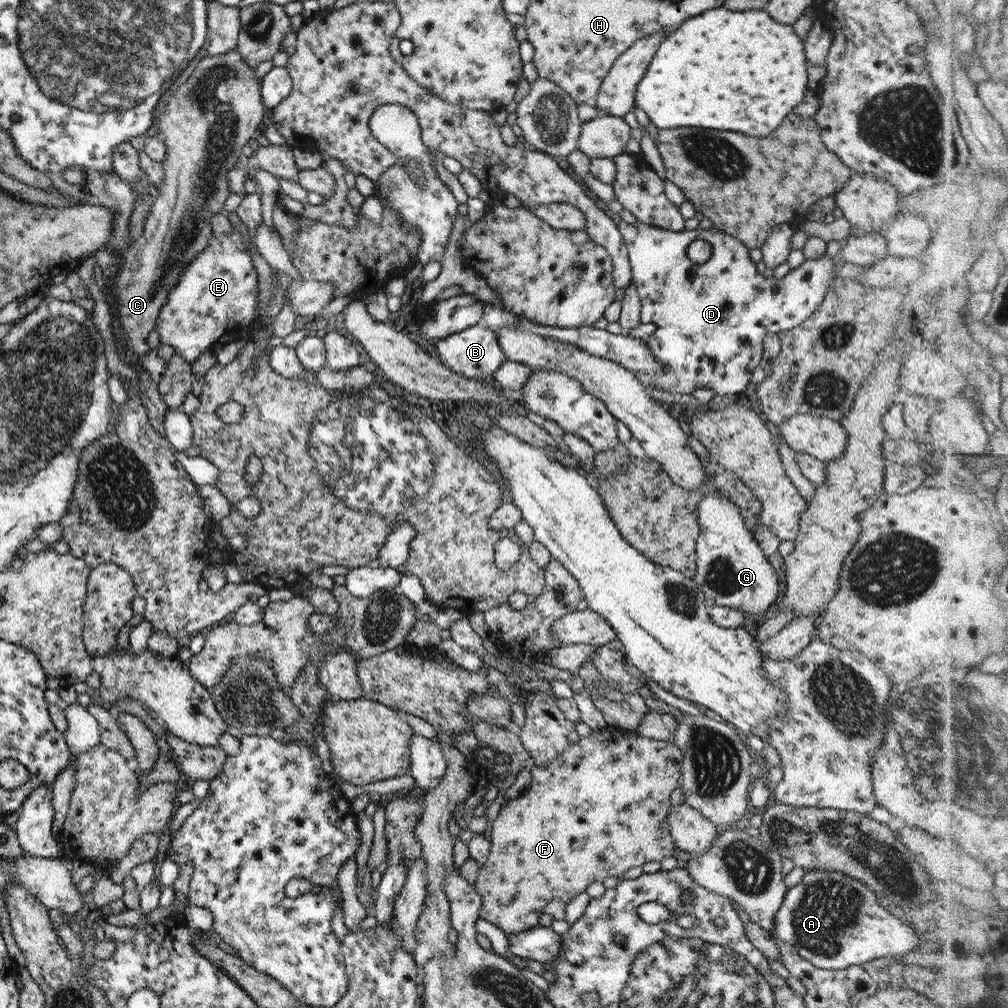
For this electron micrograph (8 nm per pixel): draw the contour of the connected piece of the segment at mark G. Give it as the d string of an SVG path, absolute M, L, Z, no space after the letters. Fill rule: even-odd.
M709 489L704 492L697 503L696 520L699 532L695 541L696 572L692 580L707 600L713 600L717 606L740 610L747 624L756 625L761 622L757 616L763 616L767 606L771 606L771 602L777 598L779 582L777 582L777 574L767 561L767 557L763 555L757 541L753 539L752 532L745 526L738 508L728 500L730 498Z

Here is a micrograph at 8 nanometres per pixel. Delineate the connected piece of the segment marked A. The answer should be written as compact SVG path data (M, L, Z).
M806 871L795 886L786 889L774 918L772 936L823 970L913 958L915 946L919 944L909 925L902 924L875 902L873 891L862 882L835 871Z

